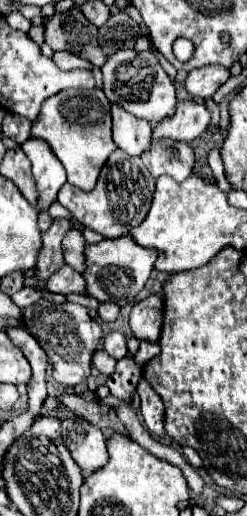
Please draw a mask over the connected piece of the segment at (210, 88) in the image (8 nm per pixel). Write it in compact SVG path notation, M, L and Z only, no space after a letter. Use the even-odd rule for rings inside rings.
M207 65L199 67L195 71L189 71L189 77L185 81L185 89L191 97L199 99L211 99L213 93L231 77L231 71L223 65Z

